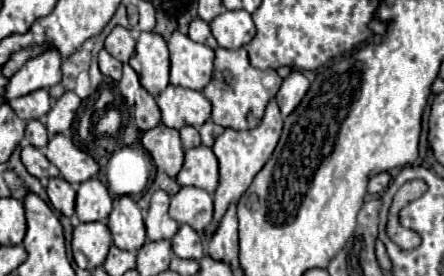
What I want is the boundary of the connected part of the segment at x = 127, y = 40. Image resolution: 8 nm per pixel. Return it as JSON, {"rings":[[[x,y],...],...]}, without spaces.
{"rings":[[[117,26],[117,28],[113,28],[111,30],[111,34],[107,36],[107,40],[105,40],[105,50],[113,56],[113,58],[117,58],[119,62],[129,62],[133,56],[135,56],[135,44],[137,44],[137,40],[135,40],[135,36],[129,32],[129,30],[125,30],[123,26]]]}

